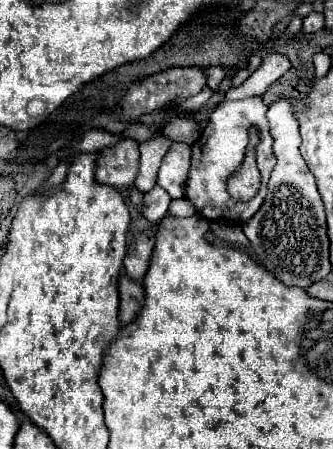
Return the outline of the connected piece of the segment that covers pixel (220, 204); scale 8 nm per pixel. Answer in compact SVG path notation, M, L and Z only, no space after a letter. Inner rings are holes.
M261 97L241 99L241 101L223 101L221 107L217 107L211 113L209 125L205 127L201 139L197 143L193 143L193 147L191 147L191 169L189 169L185 187L183 187L185 197L195 205L195 209L201 217L205 217L209 221L225 219L225 221L235 221L235 223L245 223L261 207L261 203L265 199L267 179L275 167L275 155L271 149L273 143L271 143L265 113L267 113L267 105L261 101ZM251 127L255 127L259 133L259 143L255 145L255 161L257 161L257 169L261 173L261 187L253 199L237 201L227 193L227 179L241 167L241 161L249 147L249 129Z

